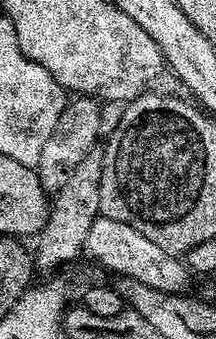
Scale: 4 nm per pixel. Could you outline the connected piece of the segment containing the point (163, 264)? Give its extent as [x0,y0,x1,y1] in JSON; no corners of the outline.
[84,214,190,293]

